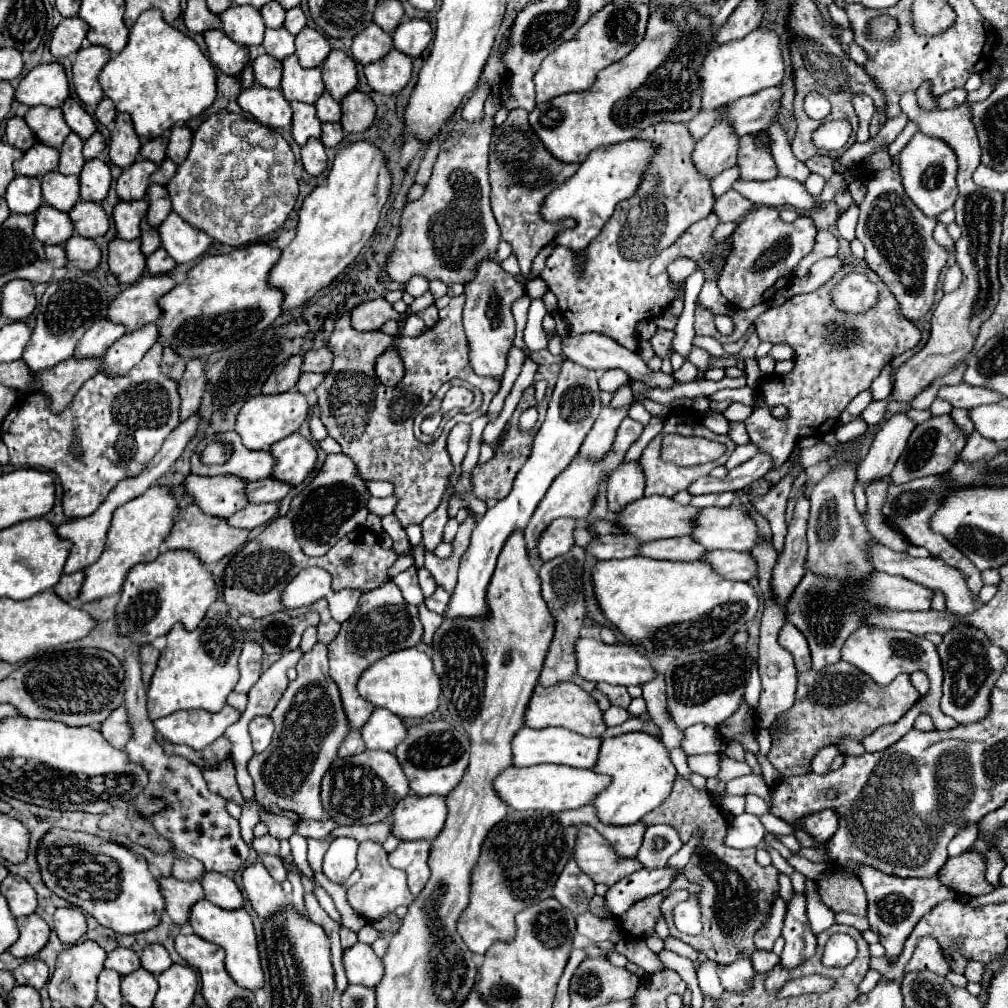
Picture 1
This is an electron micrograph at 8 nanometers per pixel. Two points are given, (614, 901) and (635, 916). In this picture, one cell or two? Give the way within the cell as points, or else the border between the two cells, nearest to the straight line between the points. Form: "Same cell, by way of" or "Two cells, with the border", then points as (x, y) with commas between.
Two cells, with the border (619, 918), (632, 905), (641, 901), (644, 897), (664, 892), (672, 884), (672, 881), (675, 880), (677, 874), (681, 872)

